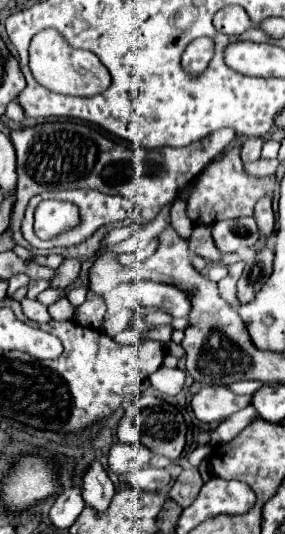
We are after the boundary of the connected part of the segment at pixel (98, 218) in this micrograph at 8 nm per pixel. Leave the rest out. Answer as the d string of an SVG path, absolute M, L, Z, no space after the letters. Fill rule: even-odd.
M66 190L66 192L44 192L44 194L38 194L38 196L32 196L28 206L26 206L26 214L24 214L24 220L22 220L22 234L24 238L34 246L34 248L54 248L54 246L74 246L74 244L80 244L82 240L90 238L94 230L98 230L100 226L104 224L112 224L112 222L120 222L128 216L132 216L134 212L134 204L128 200L128 198L110 198L108 194L102 194L98 190ZM46 198L58 198L58 200L66 200L66 202L76 202L78 204L78 212L80 212L80 222L78 226L74 226L72 230L68 232L62 232L60 236L52 238L52 240L40 240L36 234L26 234L26 228L32 226L32 216L34 216L34 208L38 206L38 202L46 200Z

